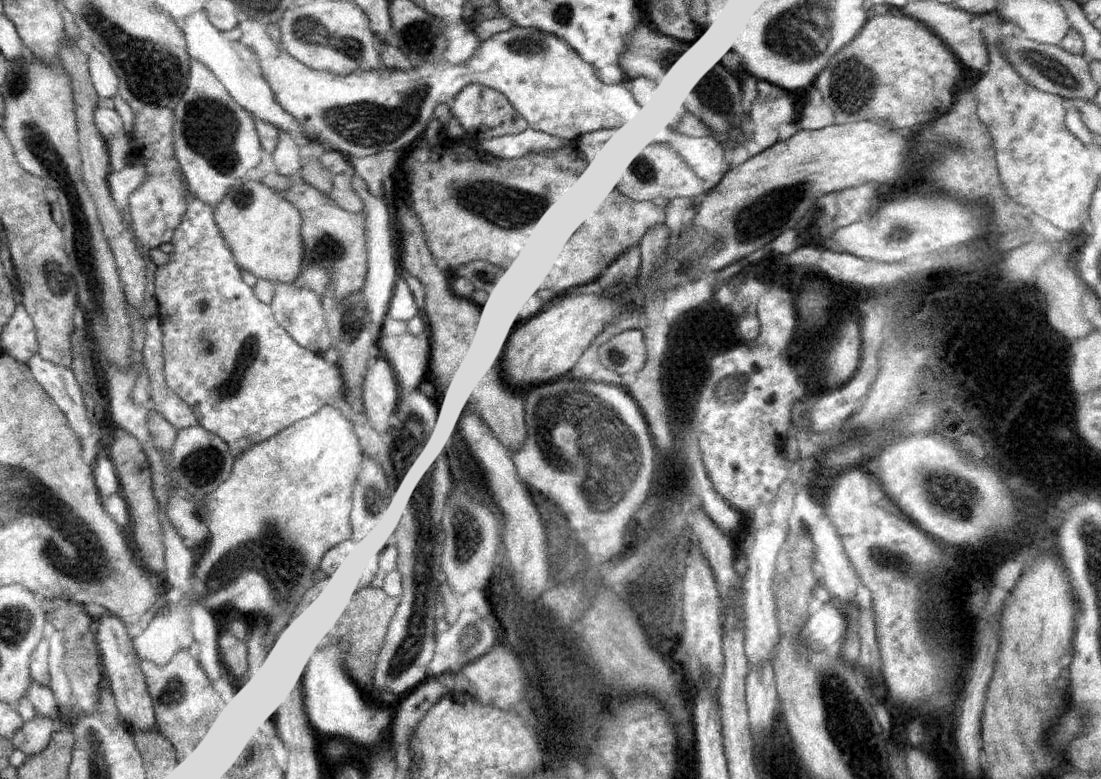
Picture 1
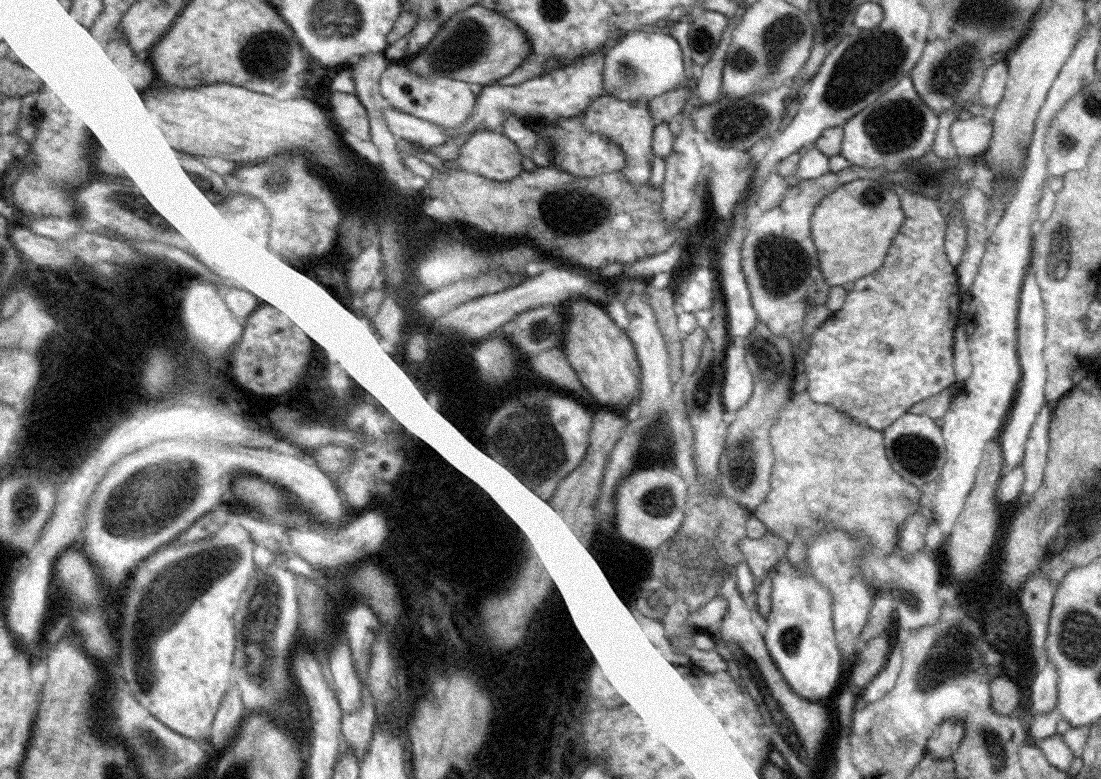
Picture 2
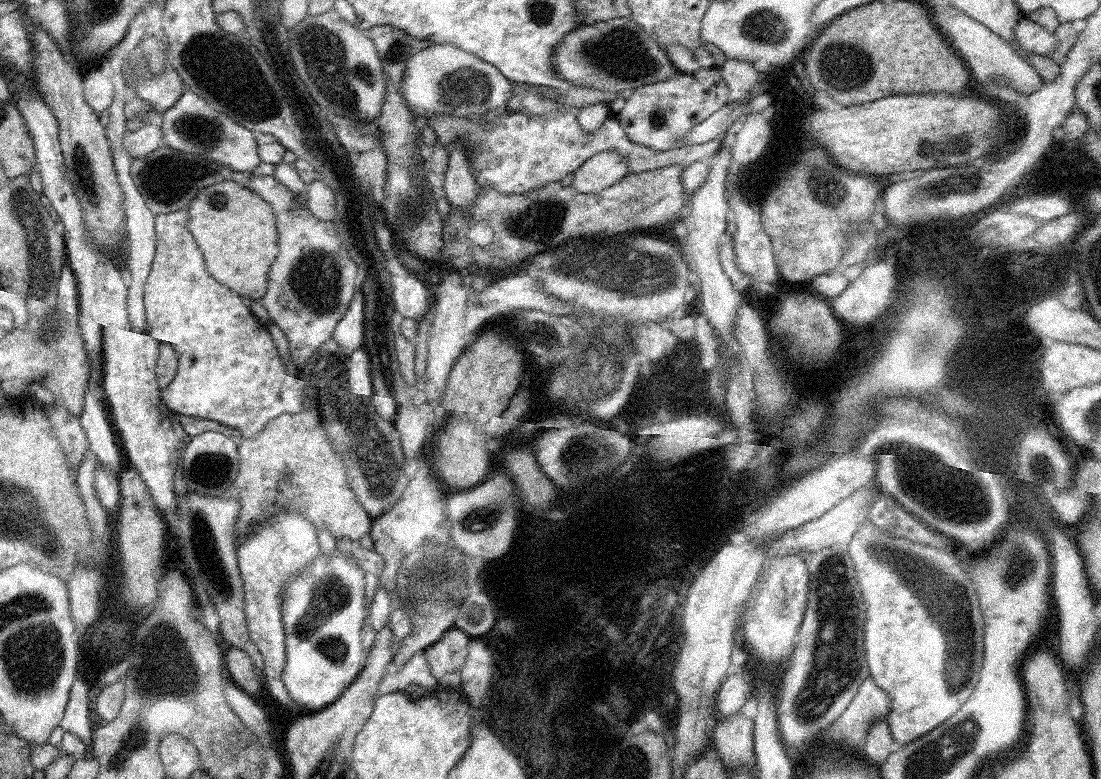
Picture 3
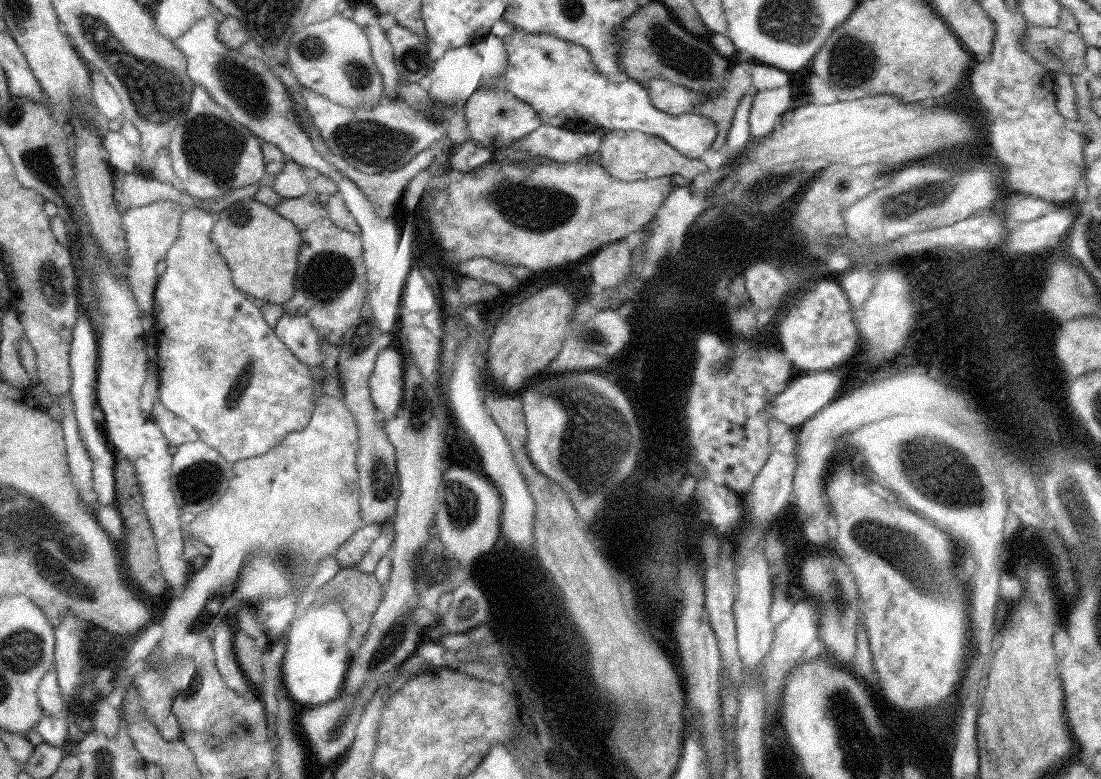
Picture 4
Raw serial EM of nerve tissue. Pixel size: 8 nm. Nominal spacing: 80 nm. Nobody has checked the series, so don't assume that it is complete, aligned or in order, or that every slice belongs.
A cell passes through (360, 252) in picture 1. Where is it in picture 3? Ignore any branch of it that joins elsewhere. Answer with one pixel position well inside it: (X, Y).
(310, 286)

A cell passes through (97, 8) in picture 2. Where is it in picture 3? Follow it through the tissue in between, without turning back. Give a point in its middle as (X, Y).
(1033, 39)

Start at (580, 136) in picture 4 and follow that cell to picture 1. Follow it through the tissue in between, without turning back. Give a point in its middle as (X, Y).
(512, 147)

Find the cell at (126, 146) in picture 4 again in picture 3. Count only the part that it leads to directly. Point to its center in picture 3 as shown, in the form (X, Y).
(139, 144)

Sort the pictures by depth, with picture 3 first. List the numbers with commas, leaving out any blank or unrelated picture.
3, 2, 4, 1

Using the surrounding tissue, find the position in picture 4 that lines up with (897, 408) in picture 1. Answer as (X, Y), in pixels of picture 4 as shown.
(885, 384)

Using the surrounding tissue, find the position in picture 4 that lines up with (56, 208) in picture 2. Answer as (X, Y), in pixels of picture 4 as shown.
(1035, 183)

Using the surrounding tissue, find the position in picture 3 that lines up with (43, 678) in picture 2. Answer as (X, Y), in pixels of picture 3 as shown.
(1063, 676)

